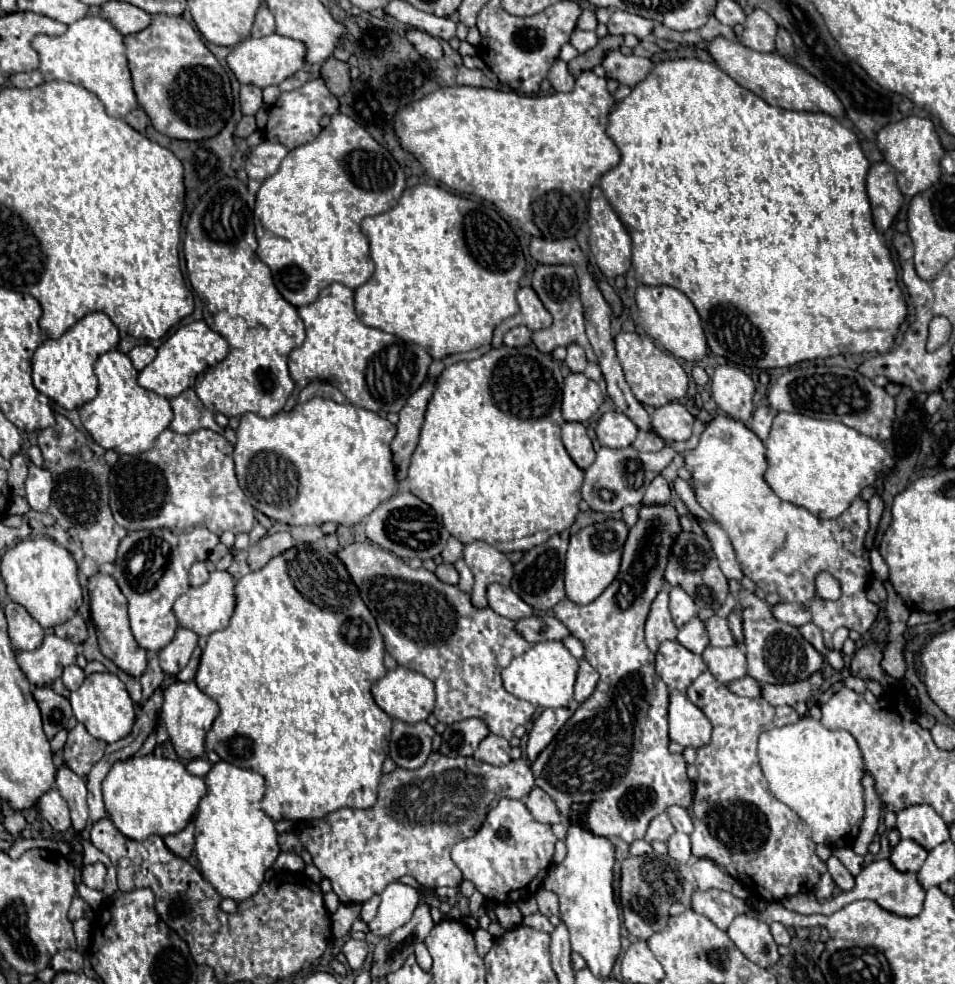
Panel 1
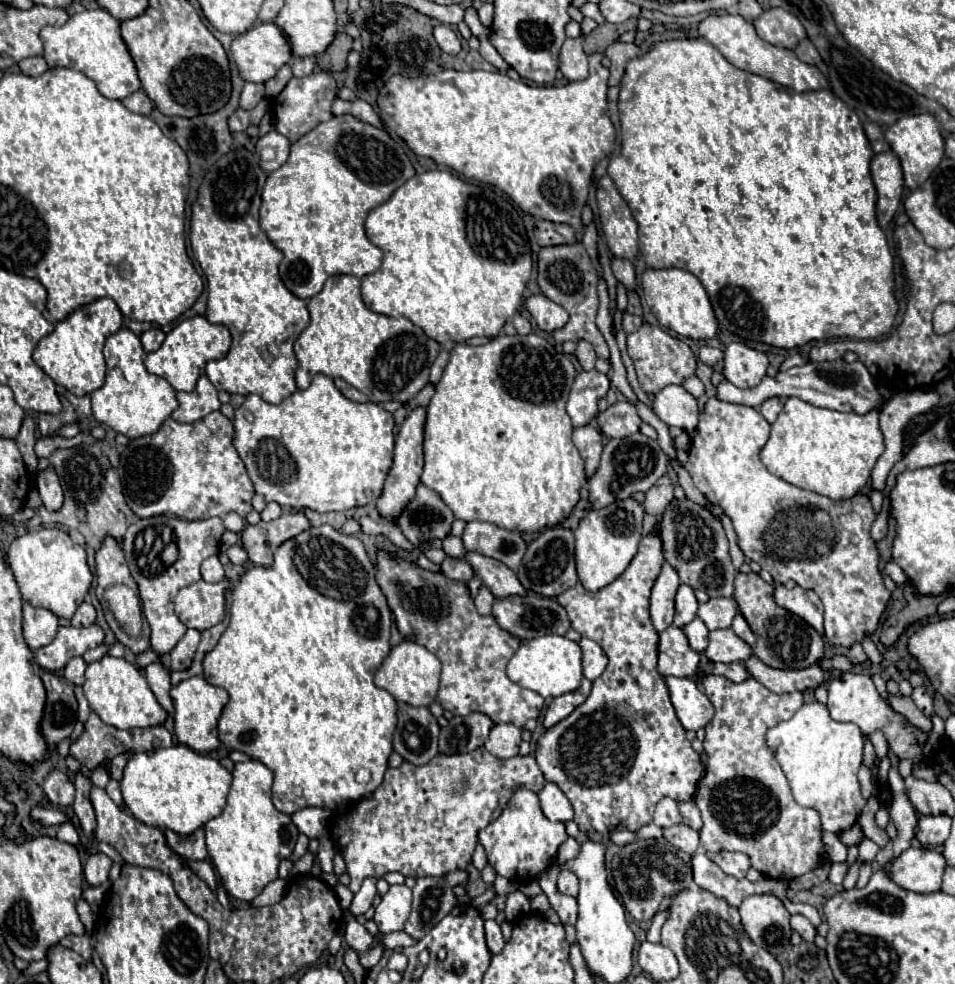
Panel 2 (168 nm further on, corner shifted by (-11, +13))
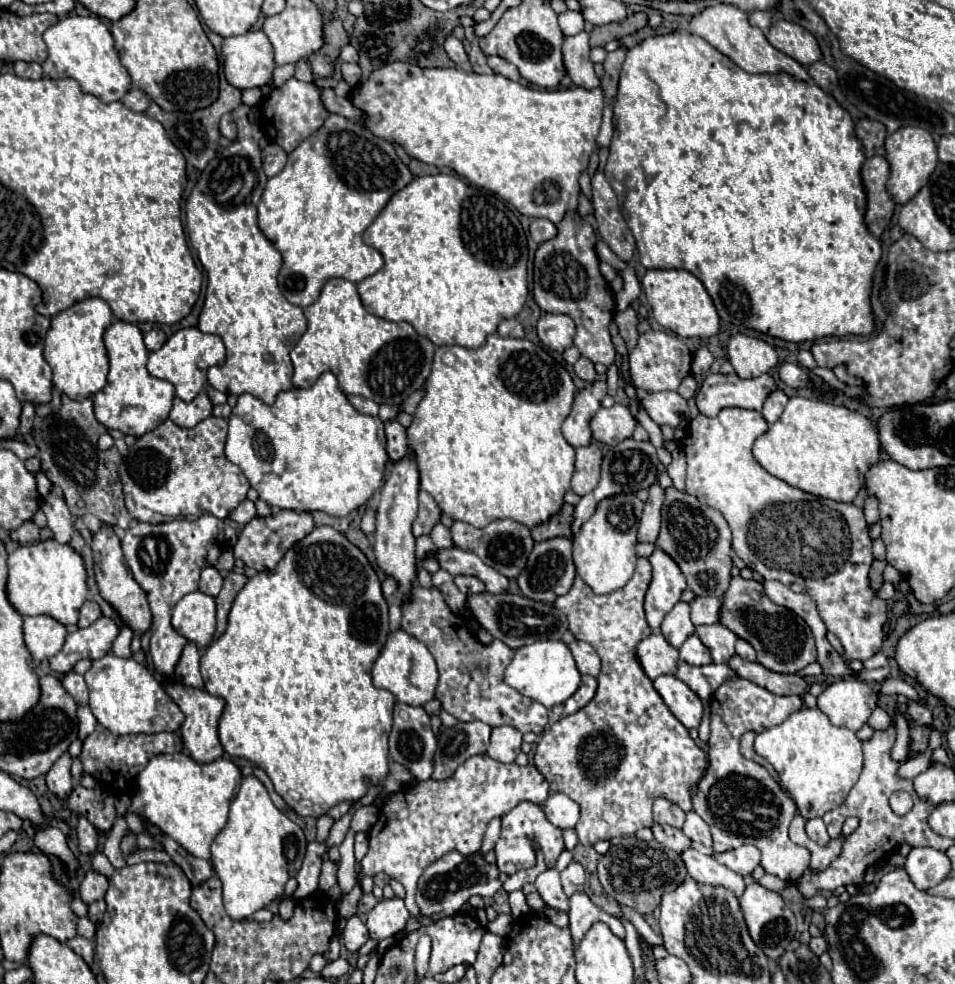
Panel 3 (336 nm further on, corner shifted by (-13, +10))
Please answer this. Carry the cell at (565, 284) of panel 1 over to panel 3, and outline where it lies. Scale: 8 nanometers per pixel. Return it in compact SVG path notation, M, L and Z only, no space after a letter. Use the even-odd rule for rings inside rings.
M567 213L567 217L557 225L557 229L559 229L557 237L539 245L535 253L535 269L533 269L535 301L547 313L569 315L577 325L577 335L573 343L581 351L581 355L589 357L593 363L603 363L605 367L609 367L615 361L615 347L609 337L609 321L613 319L613 313L615 313L615 301L613 301L611 287L599 273L599 259L595 253L595 241L597 241L595 231L583 217L579 217L579 213Z

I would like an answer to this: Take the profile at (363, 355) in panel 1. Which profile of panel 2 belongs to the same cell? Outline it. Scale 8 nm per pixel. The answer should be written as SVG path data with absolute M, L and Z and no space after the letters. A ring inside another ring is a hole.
M337 274L329 276L323 290L309 298L311 322L293 346L298 362L297 388L305 390L313 376L323 372L331 378L343 378L375 404L387 400L407 404L427 384L439 344L407 318L389 318L365 308L359 286L359 278Z

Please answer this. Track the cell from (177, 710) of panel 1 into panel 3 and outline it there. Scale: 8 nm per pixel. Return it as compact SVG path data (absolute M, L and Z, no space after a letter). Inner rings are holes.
M171 681L165 687L165 691L179 705L179 709L185 715L185 721L181 725L181 737L183 737L183 745L189 749L189 755L195 757L195 761L199 761L199 763L219 759L223 755L223 747L219 743L219 737L217 737L217 723L219 723L219 717L223 713L225 701L221 697L217 697L217 695L207 693L205 689L187 687L187 685L179 683L179 681Z

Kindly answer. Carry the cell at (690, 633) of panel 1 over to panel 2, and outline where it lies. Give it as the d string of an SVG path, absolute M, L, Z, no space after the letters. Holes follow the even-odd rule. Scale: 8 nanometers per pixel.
M695 618L693 622L689 622L689 624L683 628L683 632L685 632L687 640L689 640L689 646L691 646L695 652L703 654L705 648L707 648L707 644L709 644L709 630L707 630L707 626L705 626L699 618Z

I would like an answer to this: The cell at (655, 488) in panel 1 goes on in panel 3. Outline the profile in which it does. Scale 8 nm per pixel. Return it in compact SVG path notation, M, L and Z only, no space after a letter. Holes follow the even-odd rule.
M659 483L651 485L649 499L645 503L641 525L639 525L639 541L651 541L651 543L655 541L655 537L659 533L659 525L661 525L663 499L665 499L665 489Z

